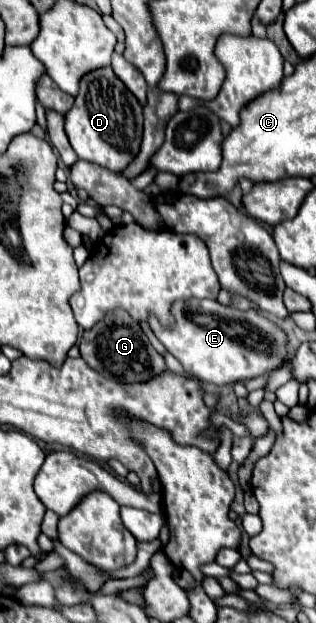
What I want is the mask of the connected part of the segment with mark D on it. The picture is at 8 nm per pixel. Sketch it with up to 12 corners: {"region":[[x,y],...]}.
{"region":[[111,67],[81,79],[65,131],[79,159],[123,171],[143,109]]}

